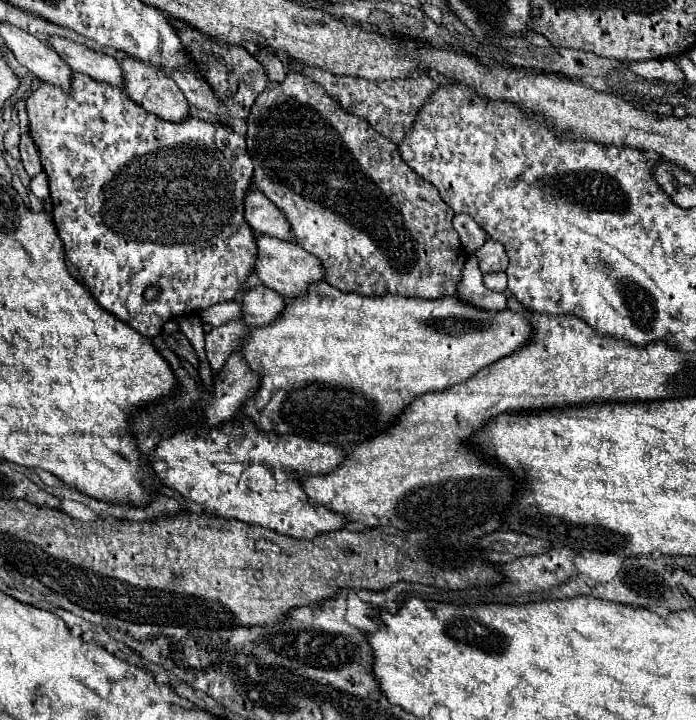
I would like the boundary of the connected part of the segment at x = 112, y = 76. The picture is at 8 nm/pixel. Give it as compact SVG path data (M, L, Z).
M53 36L53 40L47 40L47 44L69 64L73 72L85 72L87 76L99 82L121 86L121 66L117 58L111 58L103 52L89 50L83 44L57 36Z

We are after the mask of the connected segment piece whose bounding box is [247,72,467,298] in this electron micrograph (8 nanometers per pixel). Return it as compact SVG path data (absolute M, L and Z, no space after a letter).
M291 72L287 74L287 78L283 82L269 82L265 92L261 92L261 96L257 96L251 114L259 114L261 122L259 122L259 140L251 138L247 148L249 148L249 156L253 160L255 172L253 172L253 186L255 190L263 192L269 200L273 200L273 204L277 204L277 208L283 210L285 218L291 222L291 232L293 232L293 242L297 242L303 250L307 250L309 254L317 256L317 260L323 266L325 272L325 282L343 290L343 292L357 292L357 294L365 294L365 296L383 296L383 294L397 294L397 296L417 296L417 298L445 298L445 296L453 296L455 294L455 286L461 280L461 270L465 266L467 254L461 246L459 234L453 230L451 220L453 220L453 212L451 208L439 198L439 192L425 180L421 180L421 176L417 176L399 156L397 146L381 136L379 132L375 132L373 128L369 128L367 120L361 120L359 116L345 112L341 108L341 104L337 100L333 100L333 96L329 96L325 92L325 88L321 88L315 80L309 80L307 76L299 74L299 72Z

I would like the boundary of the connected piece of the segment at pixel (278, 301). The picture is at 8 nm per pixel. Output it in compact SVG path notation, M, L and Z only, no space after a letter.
M253 286L245 292L241 312L247 326L265 326L279 316L285 308L285 300L267 286Z

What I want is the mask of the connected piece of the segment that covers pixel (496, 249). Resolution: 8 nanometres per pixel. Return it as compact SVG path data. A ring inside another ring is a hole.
M485 240L485 244L471 252L471 257L476 256L479 260L480 272L483 274L489 274L489 272L505 272L507 270L507 264L509 264L509 258L505 254L505 246L497 240Z

